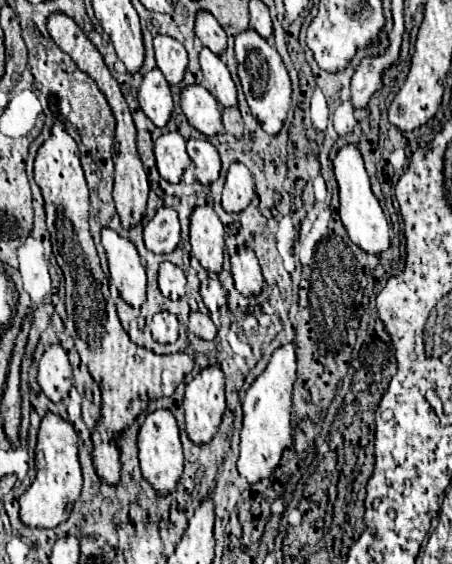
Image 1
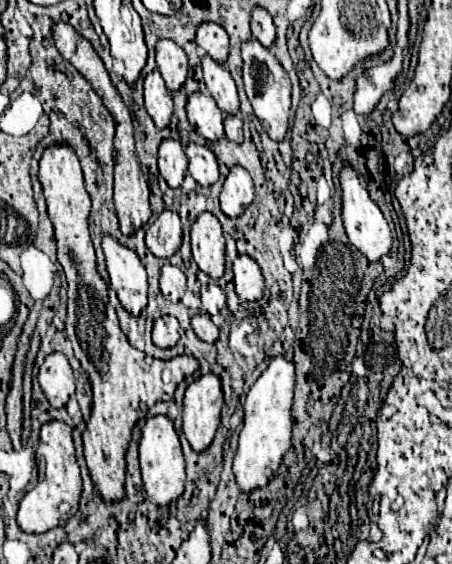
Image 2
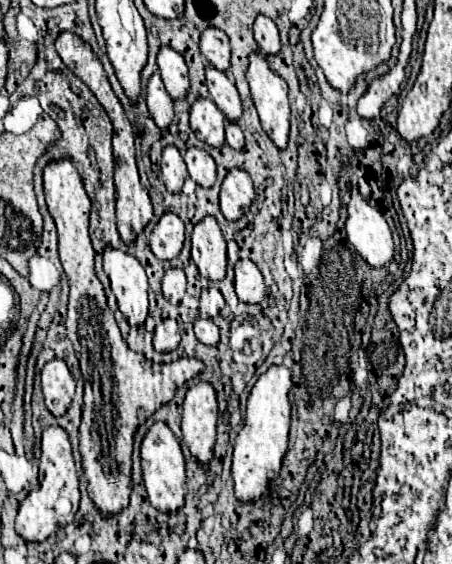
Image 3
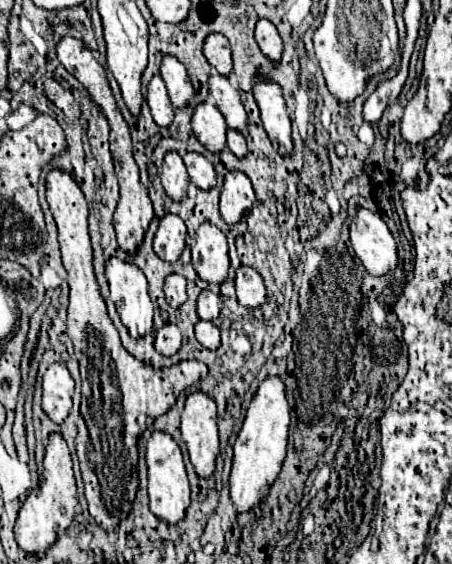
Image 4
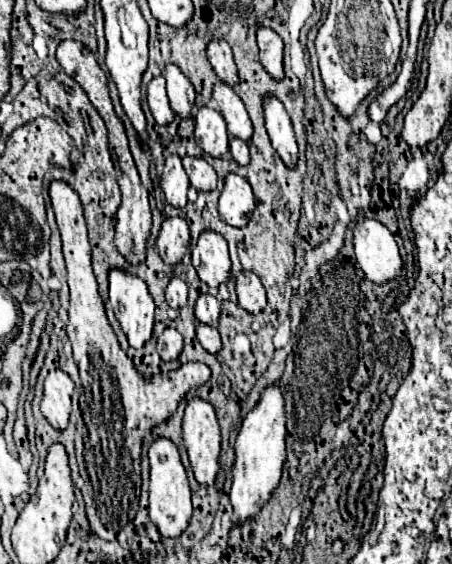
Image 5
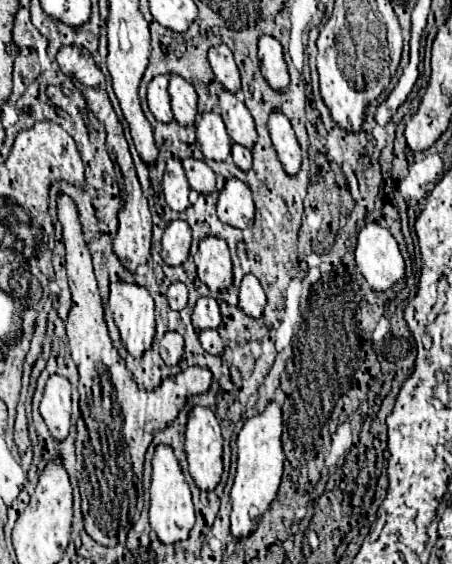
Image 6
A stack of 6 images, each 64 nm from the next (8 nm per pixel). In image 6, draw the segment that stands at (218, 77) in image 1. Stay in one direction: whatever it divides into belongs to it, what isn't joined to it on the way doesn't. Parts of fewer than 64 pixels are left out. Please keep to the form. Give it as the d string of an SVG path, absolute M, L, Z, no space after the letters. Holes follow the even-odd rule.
M222 90L218 94L218 100L220 100L218 106L220 106L220 114L224 118L228 136L246 148L252 148L256 142L256 128L254 128L254 120L250 116L248 108L244 106L244 102L228 90Z

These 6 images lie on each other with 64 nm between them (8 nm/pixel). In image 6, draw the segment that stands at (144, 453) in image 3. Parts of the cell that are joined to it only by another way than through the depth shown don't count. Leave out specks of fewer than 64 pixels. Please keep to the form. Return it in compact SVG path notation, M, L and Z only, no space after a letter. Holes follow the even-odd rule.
M158 444L152 458L152 486L150 486L150 526L164 544L172 544L188 538L188 532L194 526L194 508L190 488L184 480L182 468L176 460L176 454L168 444Z

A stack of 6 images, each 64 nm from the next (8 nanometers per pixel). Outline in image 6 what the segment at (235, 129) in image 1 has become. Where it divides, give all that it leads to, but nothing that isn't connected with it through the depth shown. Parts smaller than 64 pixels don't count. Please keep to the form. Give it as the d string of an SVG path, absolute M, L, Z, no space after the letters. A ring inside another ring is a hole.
M234 142L232 144L232 158L234 158L234 164L238 168L250 170L250 166L252 166L252 154L250 154L248 148L244 148L244 146L240 146L240 144Z

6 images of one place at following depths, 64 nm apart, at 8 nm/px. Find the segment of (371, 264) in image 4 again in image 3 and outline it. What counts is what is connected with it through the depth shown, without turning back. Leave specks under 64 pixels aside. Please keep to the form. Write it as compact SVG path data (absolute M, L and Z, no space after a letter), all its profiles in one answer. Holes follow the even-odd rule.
M352 186L348 192L350 192L350 200L346 206L348 240L370 266L382 268L394 256L390 226L386 224L382 212L370 206L356 186Z

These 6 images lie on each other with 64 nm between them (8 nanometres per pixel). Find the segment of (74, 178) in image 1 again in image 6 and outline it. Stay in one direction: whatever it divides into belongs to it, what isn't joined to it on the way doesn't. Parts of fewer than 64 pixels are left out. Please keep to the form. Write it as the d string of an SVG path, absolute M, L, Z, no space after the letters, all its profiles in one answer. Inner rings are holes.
M58 194L58 220L62 224L66 270L72 290L72 308L66 320L66 332L72 360L80 374L80 412L92 444L92 448L84 450L84 472L78 472L84 526L98 544L114 546L116 540L124 542L128 528L140 518L142 464L144 452L150 446L154 432L170 426L190 396L202 394L210 388L212 372L208 372L208 368L190 366L180 374L162 380L156 390L140 390L108 334L78 208L68 194Z

